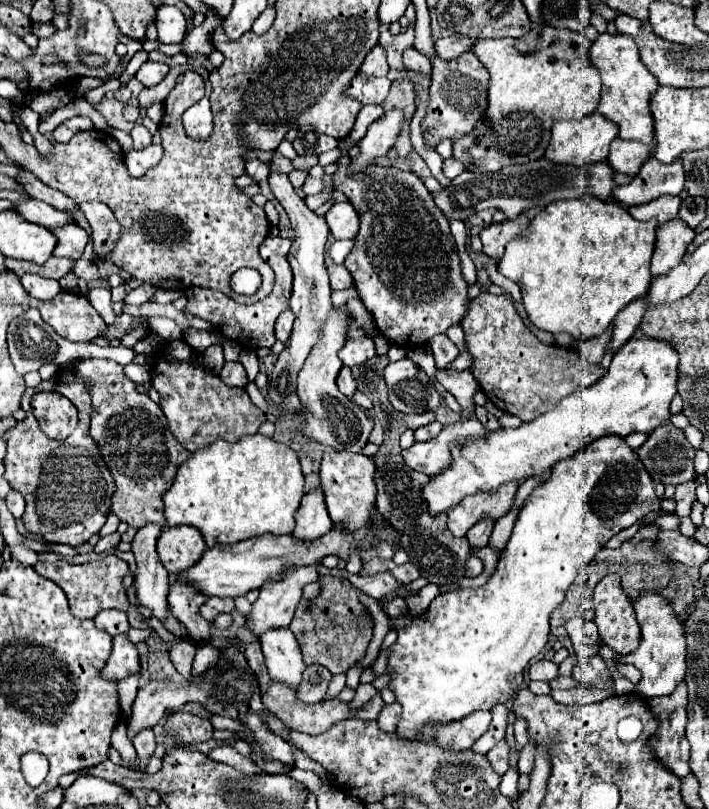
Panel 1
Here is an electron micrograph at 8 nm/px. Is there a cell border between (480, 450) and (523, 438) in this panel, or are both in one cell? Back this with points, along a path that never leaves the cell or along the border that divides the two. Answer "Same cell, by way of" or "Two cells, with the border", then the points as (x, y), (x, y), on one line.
Same cell, by way of (493, 449)

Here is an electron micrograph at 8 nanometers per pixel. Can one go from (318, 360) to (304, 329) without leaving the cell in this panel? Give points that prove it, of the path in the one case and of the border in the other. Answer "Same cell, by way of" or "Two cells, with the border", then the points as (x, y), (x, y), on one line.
Two cells, with the border (298, 414), (300, 401), (296, 392), (296, 380), (307, 357), (311, 354), (312, 348), (320, 341), (324, 324), (327, 322), (329, 313), (333, 309)

